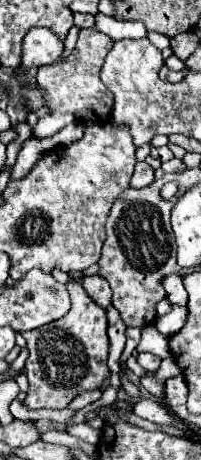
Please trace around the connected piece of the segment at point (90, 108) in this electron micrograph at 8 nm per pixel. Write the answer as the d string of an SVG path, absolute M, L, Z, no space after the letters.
M82 28L78 32L78 42L76 42L72 54L62 64L50 64L50 66L38 68L38 88L42 88L42 92L44 92L44 102L46 102L46 108L50 110L50 114L38 120L38 124L34 128L36 138L48 138L48 136L56 134L60 128L64 128L68 124L80 124L84 120L92 120L96 124L108 124L110 112L112 112L112 92L102 84L98 74L104 64L106 52L110 50L110 44L114 44L110 36L98 32L96 28Z

